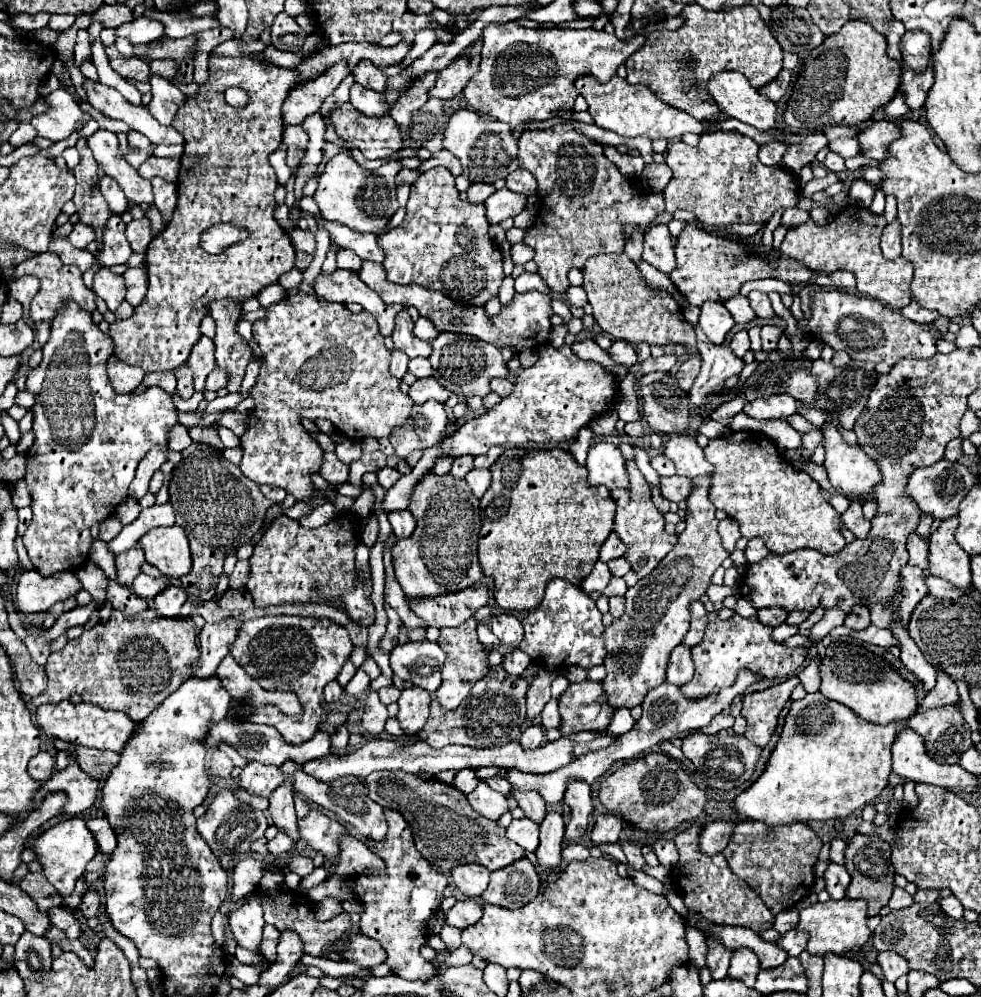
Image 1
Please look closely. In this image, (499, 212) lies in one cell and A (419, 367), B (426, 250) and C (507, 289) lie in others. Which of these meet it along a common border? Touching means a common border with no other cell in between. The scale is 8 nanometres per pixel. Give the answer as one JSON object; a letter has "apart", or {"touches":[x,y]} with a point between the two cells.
{"A":"apart","B":{"touches":[485,214]},"C":"apart"}

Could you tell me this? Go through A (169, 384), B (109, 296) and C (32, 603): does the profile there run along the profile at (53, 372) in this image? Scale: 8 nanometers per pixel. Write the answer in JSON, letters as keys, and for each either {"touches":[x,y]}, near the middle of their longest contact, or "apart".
{"A":{"touches":[161,388]},"B":"apart","C":{"touches":[54,572]}}

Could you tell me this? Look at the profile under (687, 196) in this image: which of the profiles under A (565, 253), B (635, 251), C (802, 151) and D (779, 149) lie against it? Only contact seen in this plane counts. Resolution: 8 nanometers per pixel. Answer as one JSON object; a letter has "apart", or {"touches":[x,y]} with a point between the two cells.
{"A":{"touches":[664,201]},"B":"apart","C":{"touches":[789,170]},"D":{"touches":[762,162]}}

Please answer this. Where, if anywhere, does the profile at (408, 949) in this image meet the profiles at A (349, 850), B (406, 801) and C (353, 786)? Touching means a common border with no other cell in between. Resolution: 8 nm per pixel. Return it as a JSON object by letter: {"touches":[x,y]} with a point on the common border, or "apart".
{"A":{"touches":[379,856]},"B":{"touches":[414,841]},"C":{"touches":[386,832]}}

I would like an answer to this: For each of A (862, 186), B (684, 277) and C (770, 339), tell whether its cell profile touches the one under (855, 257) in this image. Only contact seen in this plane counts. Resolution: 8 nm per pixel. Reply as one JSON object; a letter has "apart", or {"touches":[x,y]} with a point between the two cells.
{"A":{"touches":[859,205]},"B":{"touches":[803,264]},"C":"apart"}

